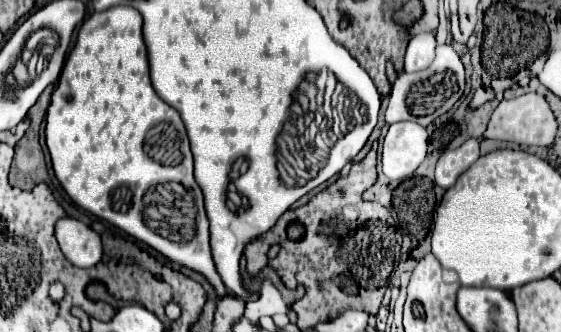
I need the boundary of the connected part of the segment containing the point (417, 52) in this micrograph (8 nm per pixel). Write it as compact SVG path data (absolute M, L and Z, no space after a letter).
M434 32L416 34L408 44L404 70L406 72L418 72L418 70L428 68L432 64L432 60L434 60L434 48L436 48Z

